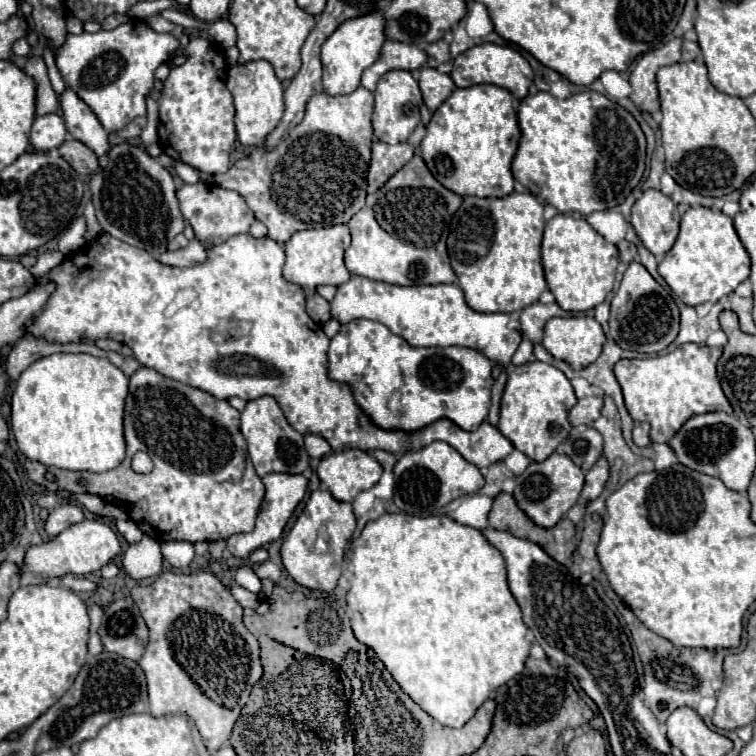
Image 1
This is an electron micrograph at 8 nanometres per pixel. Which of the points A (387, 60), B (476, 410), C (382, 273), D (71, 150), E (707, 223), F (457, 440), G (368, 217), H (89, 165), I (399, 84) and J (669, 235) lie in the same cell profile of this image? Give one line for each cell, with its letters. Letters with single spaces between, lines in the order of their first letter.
A
B
C G
D H
E
F
I
J

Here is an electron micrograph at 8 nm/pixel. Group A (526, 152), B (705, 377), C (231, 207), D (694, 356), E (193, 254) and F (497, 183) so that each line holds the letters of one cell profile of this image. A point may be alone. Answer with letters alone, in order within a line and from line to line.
A
B D
C
E
F

